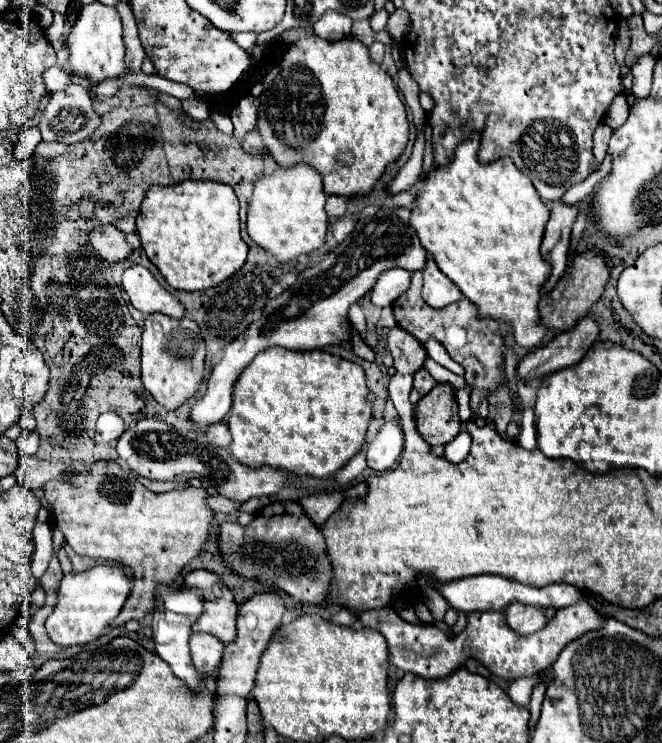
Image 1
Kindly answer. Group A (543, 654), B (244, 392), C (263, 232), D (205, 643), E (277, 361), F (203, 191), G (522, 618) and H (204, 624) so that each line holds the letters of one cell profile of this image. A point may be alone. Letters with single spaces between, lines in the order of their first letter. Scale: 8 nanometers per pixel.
A
B E
C
D
F
G
H

